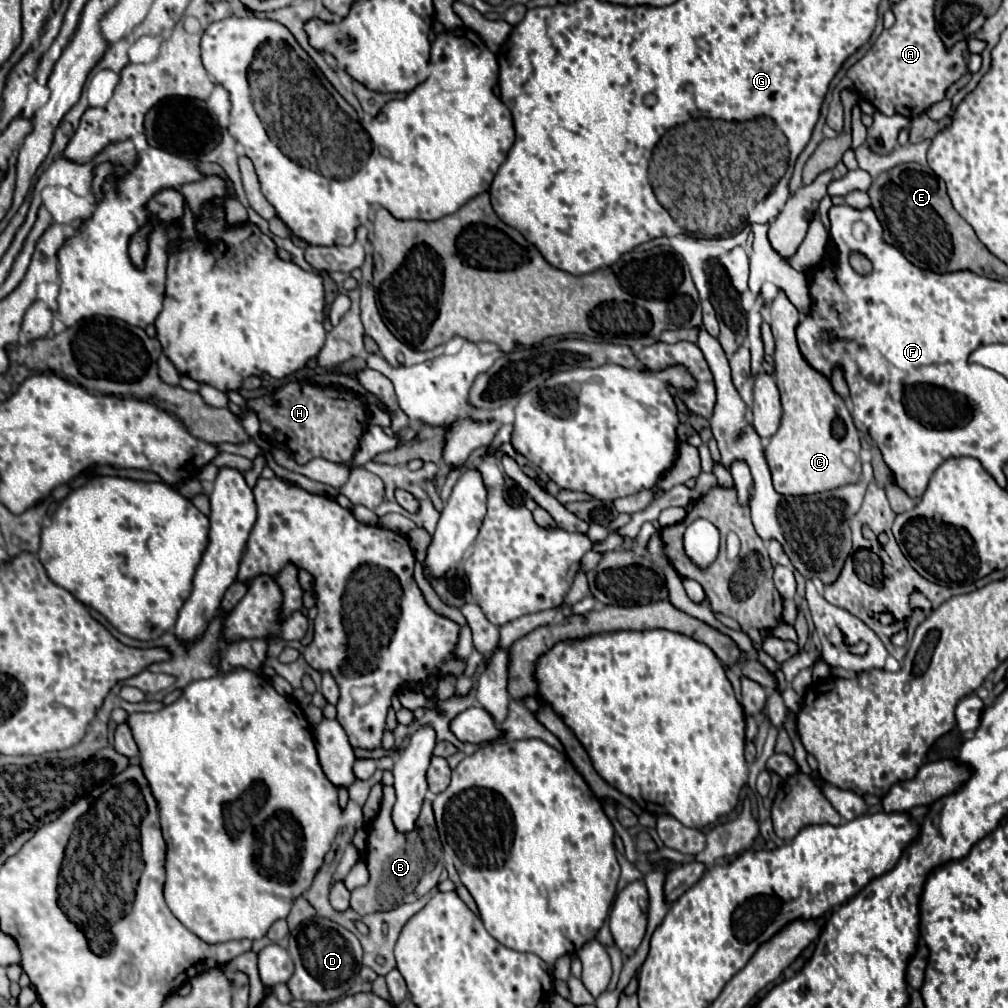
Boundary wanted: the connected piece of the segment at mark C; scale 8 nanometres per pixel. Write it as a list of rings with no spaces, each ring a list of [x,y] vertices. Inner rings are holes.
[[[780,291],[772,303],[772,333],[776,339],[776,385],[782,397],[782,423],[764,449],[774,489],[782,495],[814,495],[848,483],[858,483],[862,462],[860,437],[846,401],[832,391],[830,381],[814,371],[796,345],[798,309]]]

